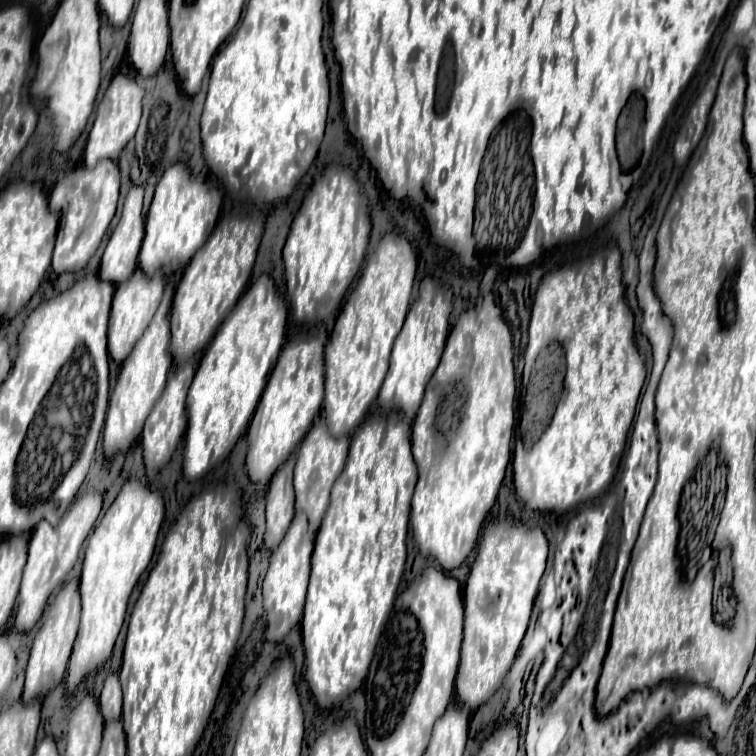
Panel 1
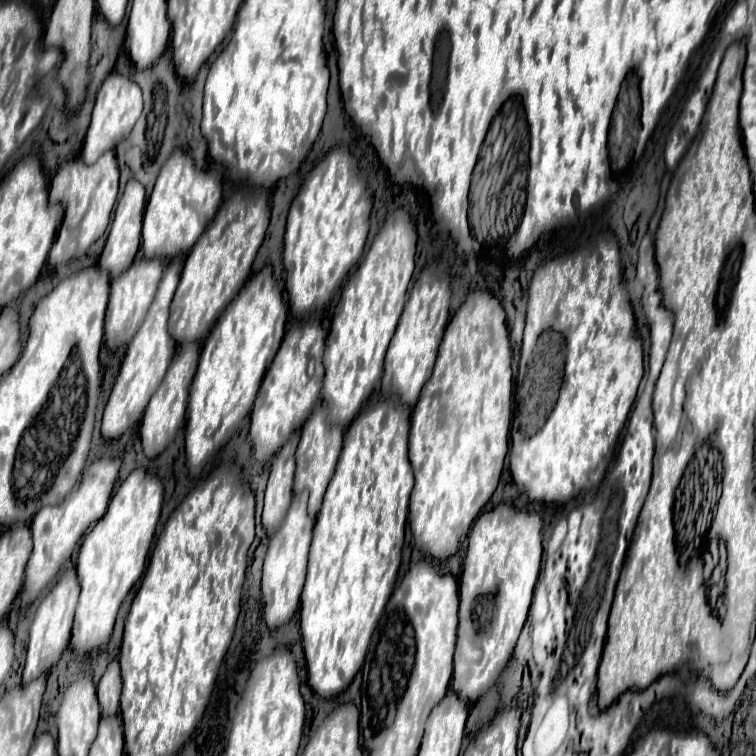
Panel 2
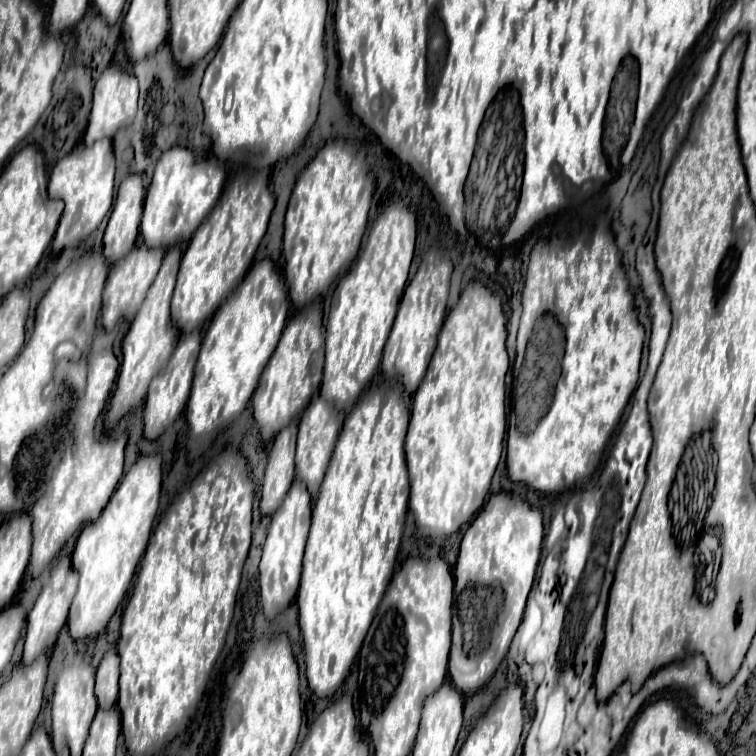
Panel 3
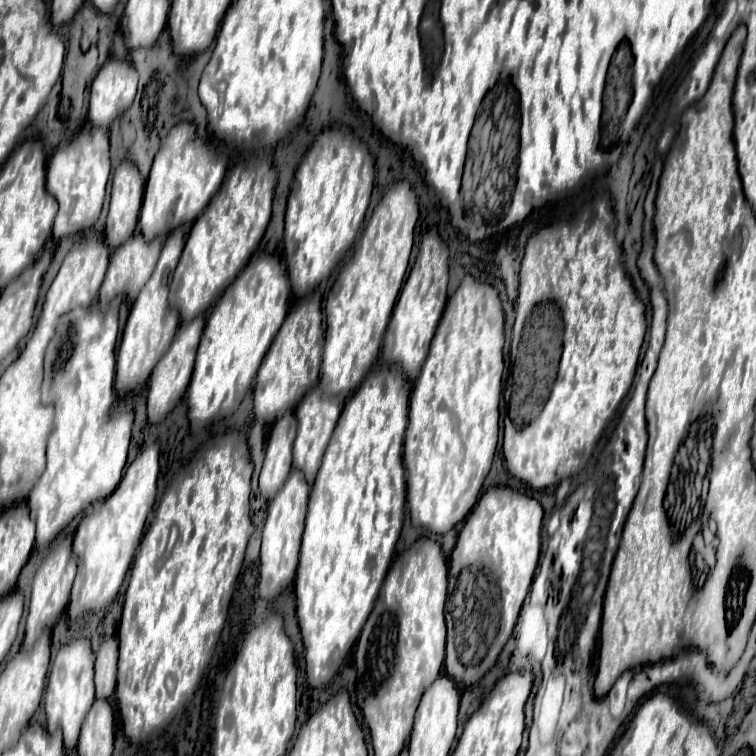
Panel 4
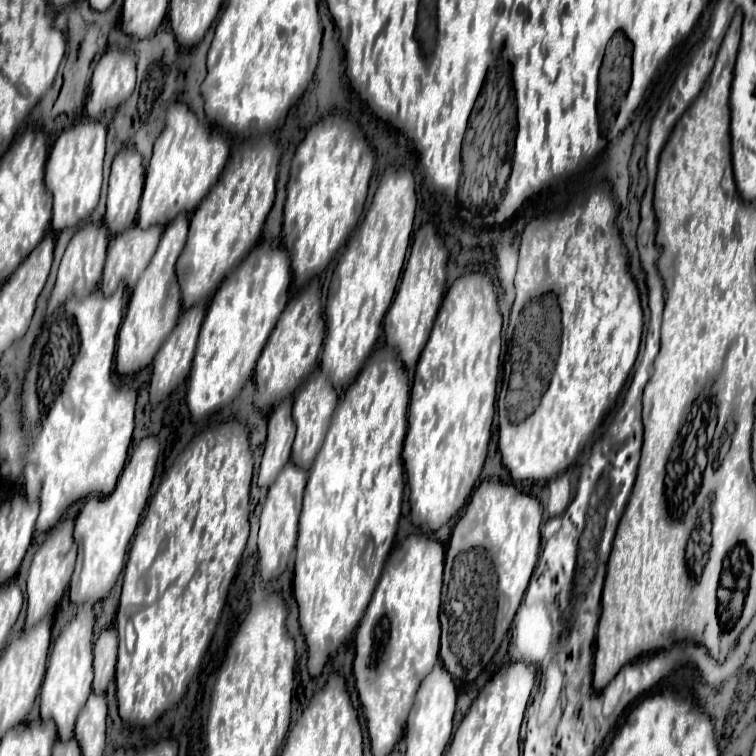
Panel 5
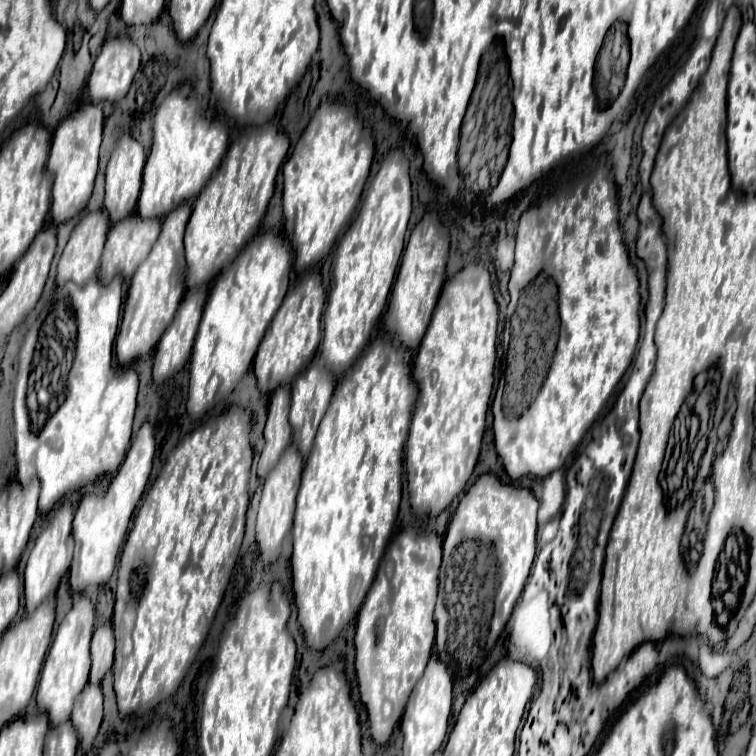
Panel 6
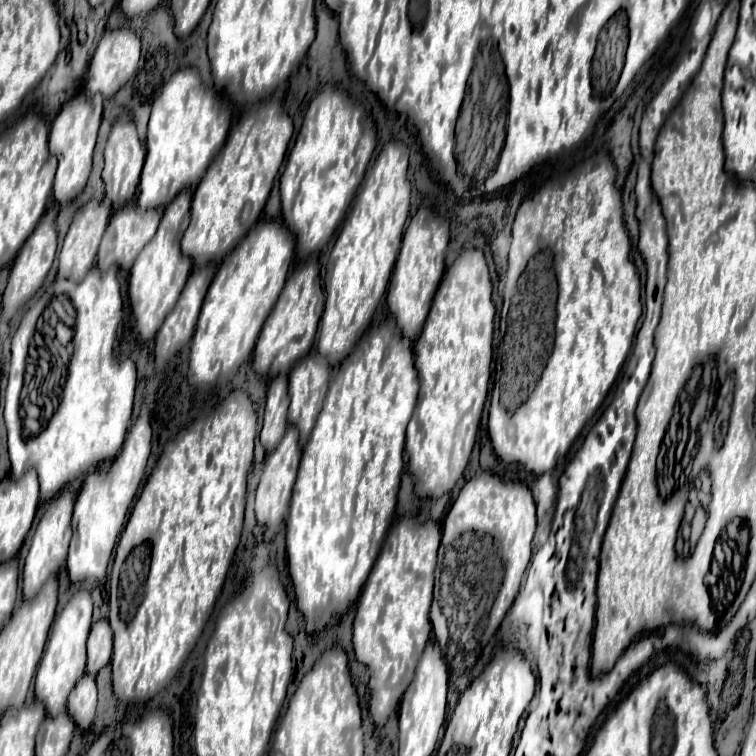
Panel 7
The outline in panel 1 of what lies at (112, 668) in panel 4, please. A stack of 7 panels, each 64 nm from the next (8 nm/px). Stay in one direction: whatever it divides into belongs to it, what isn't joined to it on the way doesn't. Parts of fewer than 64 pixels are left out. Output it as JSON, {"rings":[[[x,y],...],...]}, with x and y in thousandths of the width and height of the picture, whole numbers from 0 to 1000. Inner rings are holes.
{"rings":[[[148,889],[138,899],[138,910],[132,918],[132,939],[138,952],[156,952],[161,944],[161,913],[156,889]]]}

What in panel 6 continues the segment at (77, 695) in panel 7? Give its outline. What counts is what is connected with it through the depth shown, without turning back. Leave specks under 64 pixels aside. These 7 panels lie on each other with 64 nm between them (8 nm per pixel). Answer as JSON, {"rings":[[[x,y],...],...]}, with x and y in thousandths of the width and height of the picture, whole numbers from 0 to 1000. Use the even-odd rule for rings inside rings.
{"rings":[[[116,902],[95,937],[95,958],[106,974],[111,995],[119,992],[135,955],[135,915],[130,905]]]}

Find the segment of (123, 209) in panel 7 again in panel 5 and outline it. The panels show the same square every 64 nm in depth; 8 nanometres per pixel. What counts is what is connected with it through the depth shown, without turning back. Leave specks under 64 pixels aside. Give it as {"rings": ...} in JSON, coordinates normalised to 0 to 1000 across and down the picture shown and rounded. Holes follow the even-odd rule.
{"rings":[[[175,296],[169,304],[148,312],[135,362],[135,386],[140,392],[146,392],[159,373],[177,381],[185,360],[190,360],[201,333],[206,331],[212,310],[212,299],[185,304],[180,296]]]}

